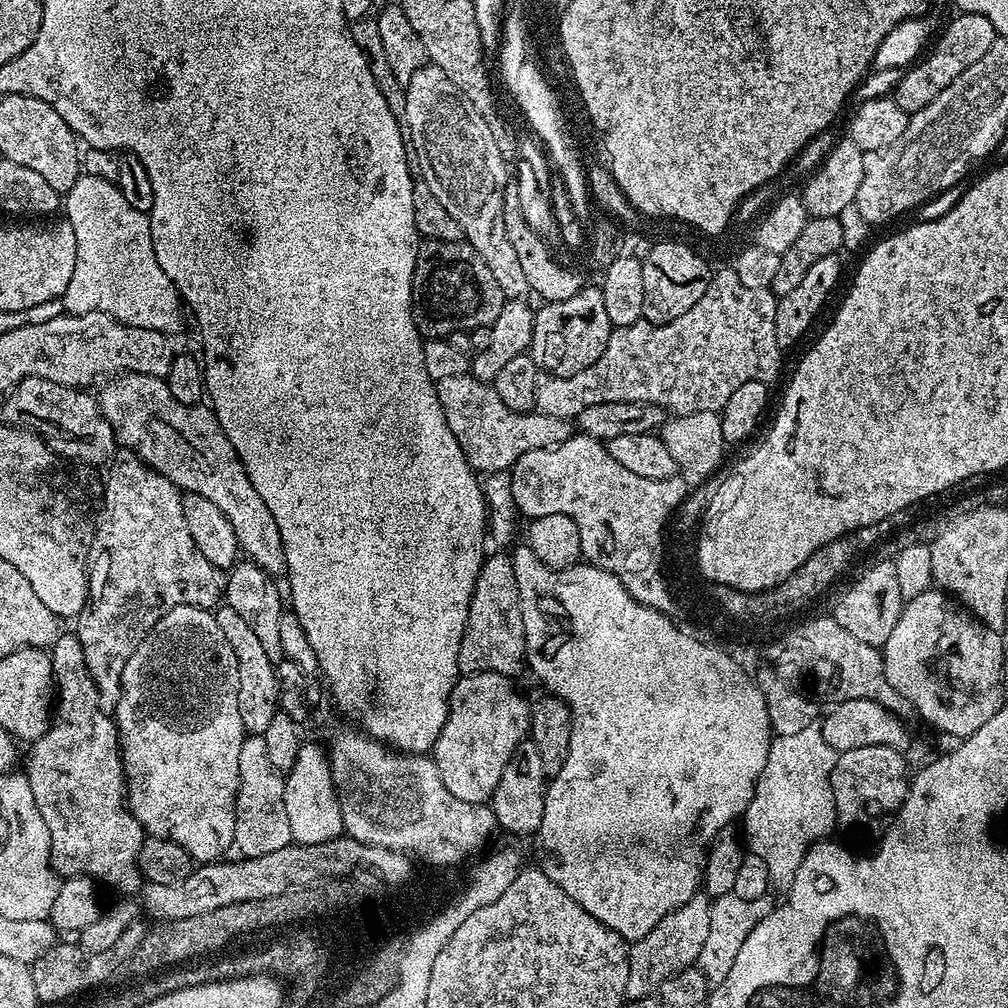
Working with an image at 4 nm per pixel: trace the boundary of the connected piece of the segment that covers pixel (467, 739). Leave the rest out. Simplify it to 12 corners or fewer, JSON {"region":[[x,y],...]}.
{"region":[[469,671],[434,759],[462,802],[491,801],[529,735],[513,677]]}

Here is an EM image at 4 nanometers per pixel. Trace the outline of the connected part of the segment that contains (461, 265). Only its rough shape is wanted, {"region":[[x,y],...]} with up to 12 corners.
{"region":[[464,240],[421,243],[421,337],[491,328],[502,286]]}

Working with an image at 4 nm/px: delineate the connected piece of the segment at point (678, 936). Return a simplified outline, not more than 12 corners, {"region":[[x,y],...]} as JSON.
{"region":[[711,899],[672,908],[628,949],[625,997],[697,963]]}

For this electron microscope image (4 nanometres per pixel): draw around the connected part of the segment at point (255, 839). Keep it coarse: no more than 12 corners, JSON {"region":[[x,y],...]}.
{"region":[[263,736],[238,750],[234,848],[293,843],[286,780]]}

